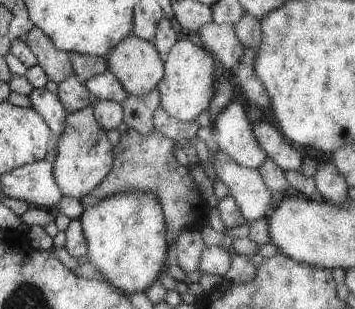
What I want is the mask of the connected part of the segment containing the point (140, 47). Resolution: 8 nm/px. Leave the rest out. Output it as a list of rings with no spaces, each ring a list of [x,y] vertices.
[[[132,35],[121,40],[109,51],[106,62],[108,70],[117,77],[128,94],[144,96],[155,90],[164,78],[164,57],[157,51],[152,41]]]

